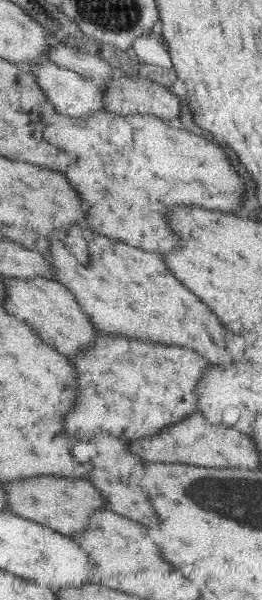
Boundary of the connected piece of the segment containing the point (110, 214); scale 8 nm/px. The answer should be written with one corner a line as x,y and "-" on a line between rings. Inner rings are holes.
103,110
87,117
56,113
46,124
48,127
44,129
45,139
55,147
61,147
63,151
77,153
79,157
77,163
67,169
65,177
77,191
81,191
81,199
89,203
89,225
101,235
123,239
127,243
133,243
133,247
141,247
147,251
169,253
179,249
181,245
181,239
171,233
169,221
165,219
165,213
173,205
201,205
203,209
235,211
243,203
245,185
239,173
229,163
225,151
219,149
219,145
203,139
203,136
198,137
184,128
175,129
175,125
171,127
165,119
155,115
121,115

